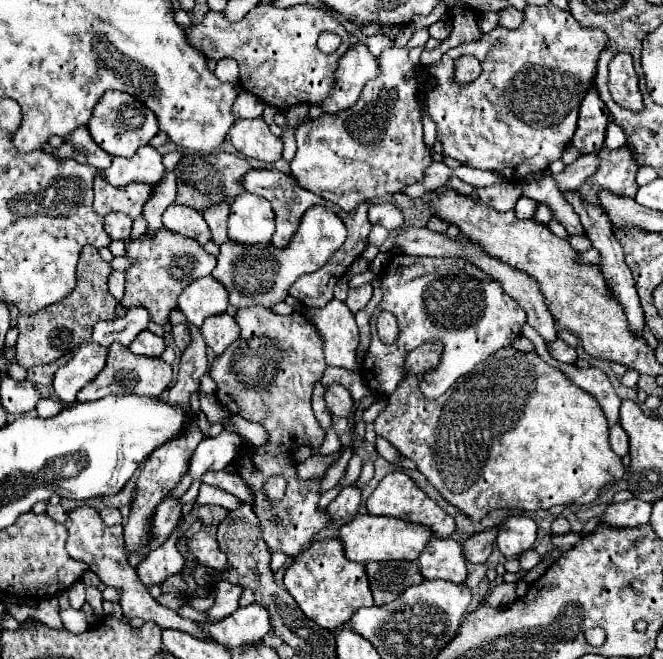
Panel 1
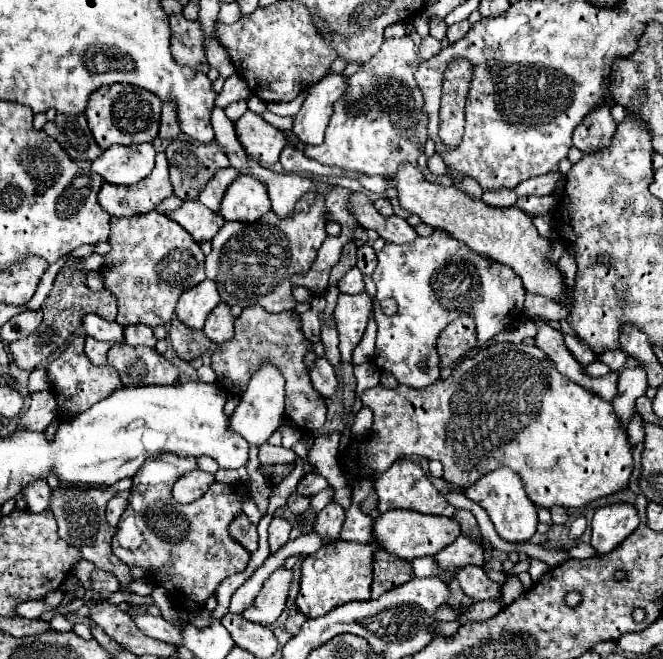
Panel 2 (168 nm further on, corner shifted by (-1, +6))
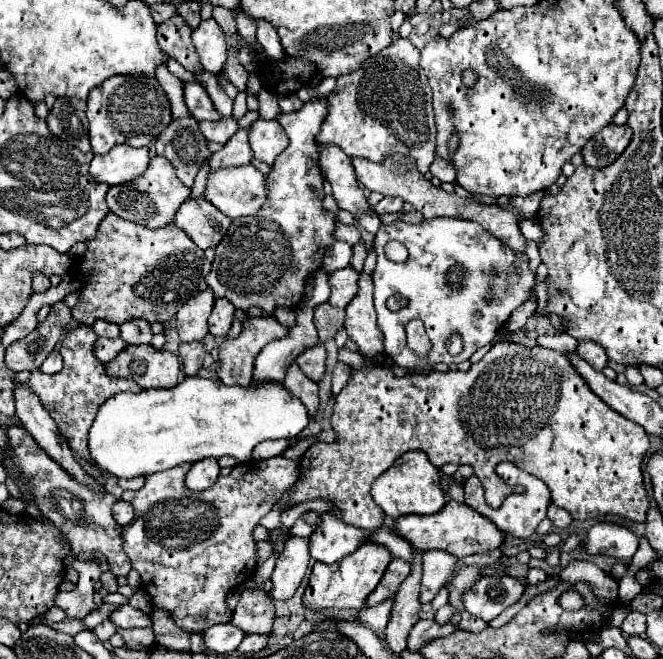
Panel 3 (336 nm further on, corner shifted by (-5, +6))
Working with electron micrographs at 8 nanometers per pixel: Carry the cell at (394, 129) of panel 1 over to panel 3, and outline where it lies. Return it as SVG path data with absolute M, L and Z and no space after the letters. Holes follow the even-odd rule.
M400 38L380 50L374 58L368 58L354 74L342 74L336 78L336 88L328 94L328 112L318 132L320 144L336 144L350 158L362 156L372 162L380 162L388 154L410 154L408 144L426 144L426 172L434 160L436 146L436 126L432 110L432 90L428 86L426 74L420 68L420 50L408 40Z

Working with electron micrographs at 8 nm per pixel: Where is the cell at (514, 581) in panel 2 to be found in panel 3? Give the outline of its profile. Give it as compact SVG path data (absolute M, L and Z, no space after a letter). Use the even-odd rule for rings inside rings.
M463 611L461 613L461 620L457 624L457 629L472 632L472 633L478 633L487 628L487 622L484 622L484 620L480 620L480 618L476 618L469 614L466 611Z

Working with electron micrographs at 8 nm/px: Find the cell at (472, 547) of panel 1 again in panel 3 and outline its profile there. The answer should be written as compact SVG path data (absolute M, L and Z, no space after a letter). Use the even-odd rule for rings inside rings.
M426 550L422 560L424 570L420 584L420 602L426 604L432 602L438 590L450 582L458 558L454 558L454 554L446 554L444 550Z

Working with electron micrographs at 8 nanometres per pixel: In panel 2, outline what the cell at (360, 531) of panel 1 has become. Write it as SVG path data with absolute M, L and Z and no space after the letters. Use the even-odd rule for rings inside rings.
M388 510L374 520L372 528L376 546L386 550L394 558L414 560L418 556L434 556L460 536L460 522L446 516L428 516L410 510Z

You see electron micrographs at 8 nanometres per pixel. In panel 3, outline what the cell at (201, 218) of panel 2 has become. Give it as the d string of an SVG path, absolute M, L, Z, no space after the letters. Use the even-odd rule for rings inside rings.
M190 198L180 206L174 224L184 230L200 250L206 250L218 246L232 220L218 212L206 198Z

